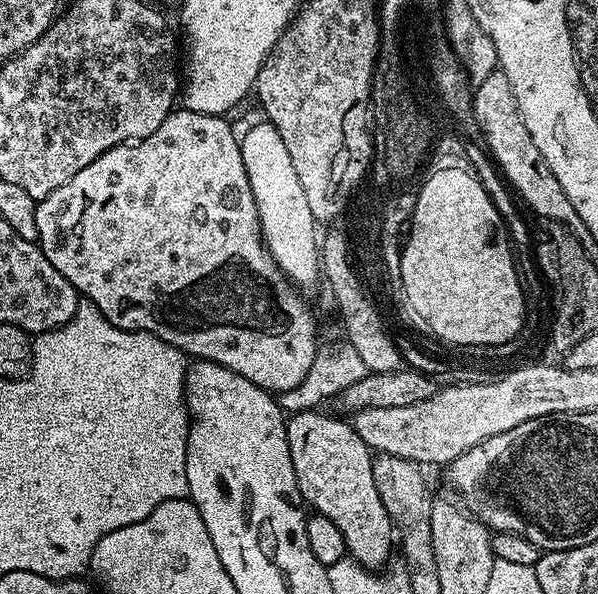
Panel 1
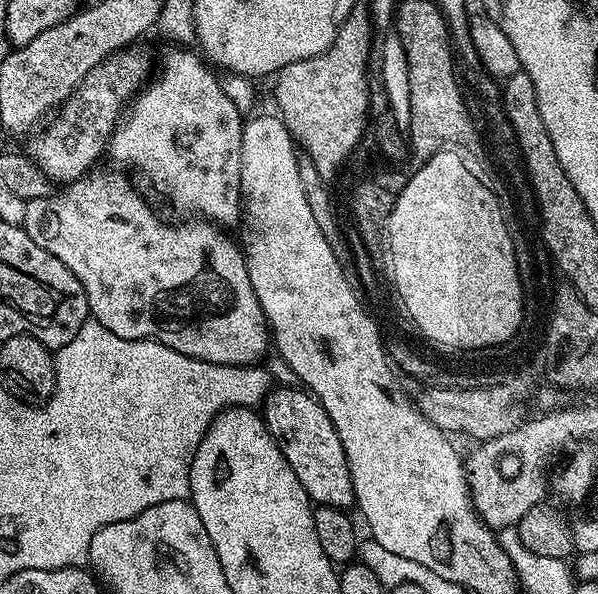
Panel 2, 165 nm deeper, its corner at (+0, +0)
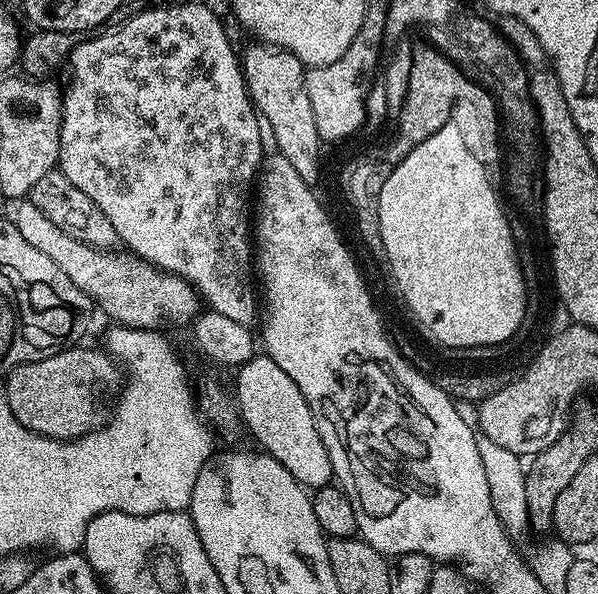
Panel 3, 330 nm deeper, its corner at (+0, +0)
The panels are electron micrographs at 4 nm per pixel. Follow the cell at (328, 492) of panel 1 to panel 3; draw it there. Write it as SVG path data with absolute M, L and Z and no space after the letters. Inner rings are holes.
M266 354L253 355L245 364L241 364L236 376L236 396L234 403L243 427L257 440L259 447L273 456L294 478L305 488L315 490L323 488L333 479L330 454L326 454L326 446L322 446L322 438L318 434L318 426L314 426L314 414L310 414L310 406L306 398L302 398L302 390Z

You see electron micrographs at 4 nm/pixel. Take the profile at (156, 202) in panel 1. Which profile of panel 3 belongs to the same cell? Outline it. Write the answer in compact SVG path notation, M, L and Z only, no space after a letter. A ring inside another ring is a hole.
M25 198L19 201L15 208L14 223L18 234L22 234L22 238L26 238L26 242L30 242L30 246L42 250L42 254L46 254L46 258L52 259L58 266L58 270L62 270L62 274L66 274L66 278L70 278L70 282L74 282L74 286L78 286L78 290L82 290L82 294L91 298L93 305L99 311L101 308L117 325L125 328L146 329L160 326L156 325L160 323L188 326L201 313L202 301L199 292L192 285L187 284L181 276L171 276L169 272L163 272L153 264L147 264L139 256L131 254L119 256L119 251L91 248L66 234L62 234L62 230L58 230L58 226L54 226L54 222L50 222L50 218L46 218L46 214L42 214L42 210L38 210L38 206L34 206L31 199Z

